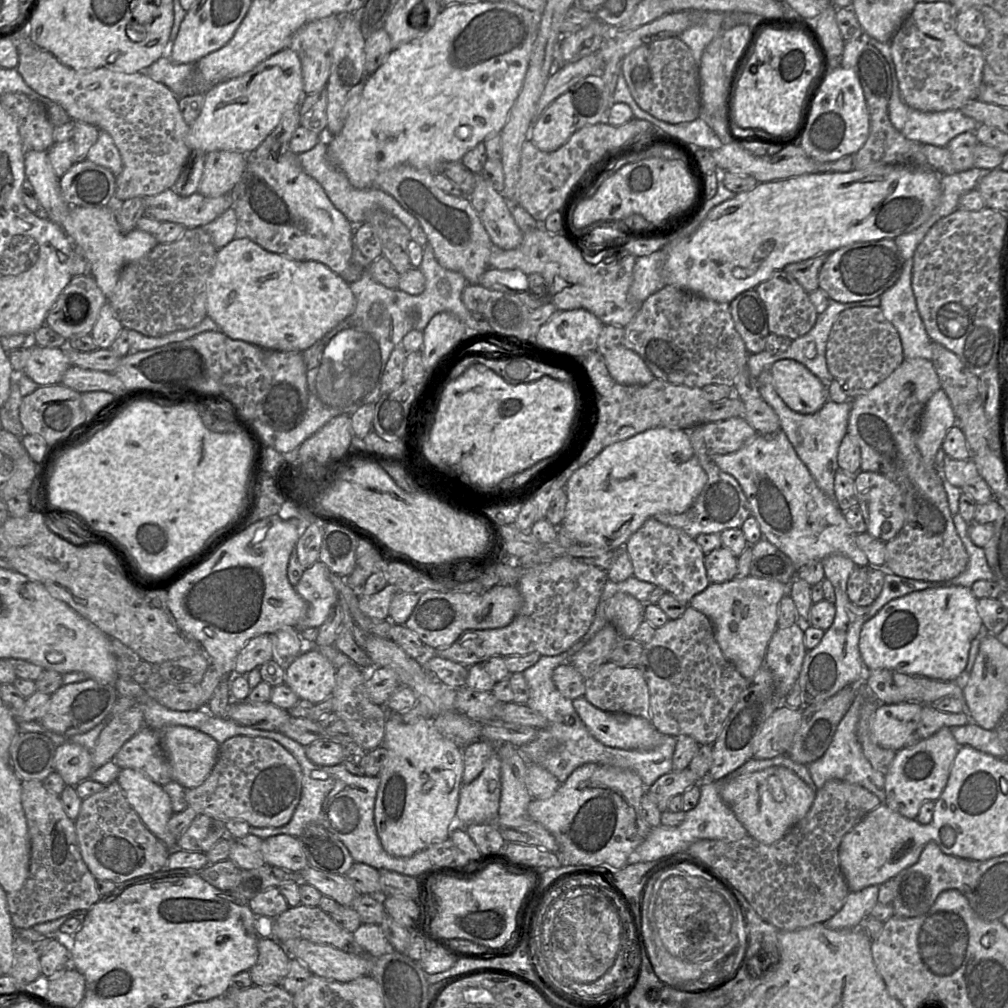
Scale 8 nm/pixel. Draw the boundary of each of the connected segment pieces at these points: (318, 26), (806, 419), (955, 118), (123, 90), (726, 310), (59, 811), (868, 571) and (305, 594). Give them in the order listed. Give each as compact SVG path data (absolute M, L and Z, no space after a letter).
M332 15L309 22L291 38L288 48L299 57L305 95L326 87L341 17L343 16Z
M763 370L756 378L761 398L775 411L781 430L787 435L797 456L808 468L820 490L836 504L834 492L835 473L839 469L837 455L840 443L847 434L848 418L851 410L850 399L843 403L828 400L813 414L800 414L791 410L775 391L770 370Z
M867 34L864 36L876 47L885 57L889 64L892 78L892 94L889 101L889 119L893 126L901 132L907 139L921 144L930 144L937 147L946 147L956 136L965 132L975 132L979 123L963 114L960 110L948 110L941 112L923 112L906 105L902 100L898 80L896 77L896 67L892 58L890 43L880 42Z
M45 50L18 54L16 69L31 89L62 106L72 121L91 124L112 137L123 161L123 169L116 179L114 195L117 199L124 201L133 197L152 196L172 189L193 151L187 145L189 125L185 123L179 110L179 98L168 87L152 80L143 72L126 74L107 68L76 71L63 65Z
M666 285L640 305L637 314L624 327L621 344L636 352L657 379L688 387L702 388L708 384L734 387L738 375L747 364L750 353L735 328L729 304Z
M22 781L22 806L31 840L31 858L28 878L23 887L7 894L8 912L15 929L29 929L37 924L51 922L78 910L89 910L100 899L97 879L84 862L75 821L70 819L63 809L60 797L47 791L41 781Z
M866 565L855 567L847 582L850 601L860 607L871 605L882 591L885 569Z
M317 561L305 569L295 586L297 593L308 604L305 618L295 627L298 632L307 628L318 628L325 622L330 609L337 602L337 593L330 580L330 573L325 563Z

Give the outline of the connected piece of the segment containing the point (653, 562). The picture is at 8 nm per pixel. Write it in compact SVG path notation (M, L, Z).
M654 517L630 536L625 544L633 565L633 576L673 595L679 602L689 604L691 599L710 584L704 563L705 553L696 540L683 530L665 525Z

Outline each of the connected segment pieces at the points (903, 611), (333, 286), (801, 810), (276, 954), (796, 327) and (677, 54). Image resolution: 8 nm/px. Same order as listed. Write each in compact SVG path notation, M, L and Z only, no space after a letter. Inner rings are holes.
M962 586L915 591L891 600L862 626L859 651L866 670L888 669L910 676L955 681L966 668L972 641L985 630L977 612L977 602L971 589Z
M235 237L227 245L217 250L216 263L207 281L207 316L210 317L220 327L221 331L231 339L242 340L264 349L303 352L350 316L354 312L355 307L356 300L354 294L349 284L343 280L341 275L334 273L327 266L317 261L298 261L277 253L269 252L248 237Z
M772 766L762 771L727 778L720 784L720 796L748 835L763 844L782 839L810 810L816 792L792 770Z
M272 937L260 938L258 951L258 960L249 970L253 985L261 988L279 985L289 972L290 956Z
M776 270L764 282L756 287L767 310L769 332L784 336L792 341L805 335L816 323L818 313L809 294L785 270Z
M678 37L642 45L626 55L621 72L637 105L669 124L691 122L701 116L699 67L689 47Z

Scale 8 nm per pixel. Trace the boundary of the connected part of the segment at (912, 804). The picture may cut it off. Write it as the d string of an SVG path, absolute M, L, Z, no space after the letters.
M942 727L931 737L922 739L914 747L897 751L885 774L884 804L906 818L916 819L923 803L936 801L941 795L959 748L951 728Z

